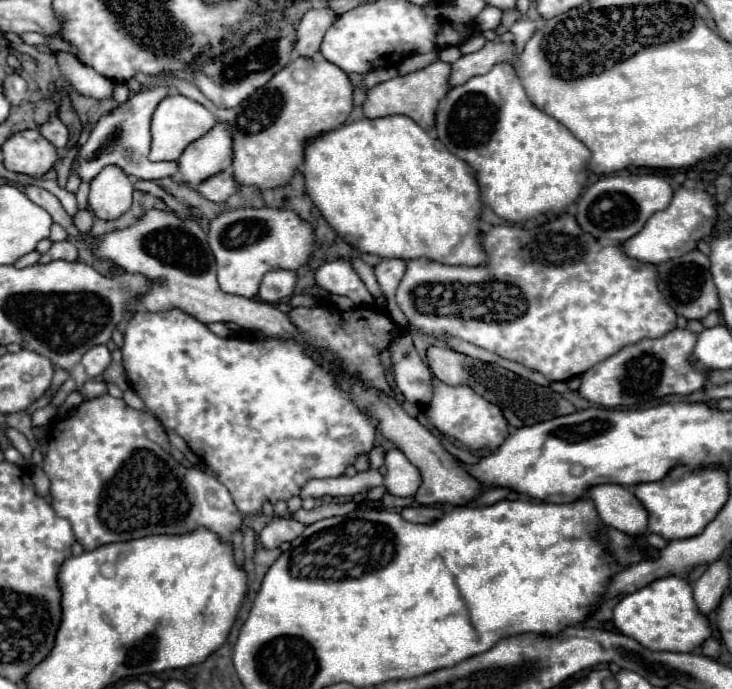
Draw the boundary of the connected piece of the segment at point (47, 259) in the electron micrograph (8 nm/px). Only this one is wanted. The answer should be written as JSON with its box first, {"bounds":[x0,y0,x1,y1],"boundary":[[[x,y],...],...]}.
{"bounds":[39,241,77,263],"boundary":[[[61,241],[61,243],[53,243],[51,249],[47,253],[41,255],[39,263],[51,263],[55,259],[63,259],[63,261],[77,261],[77,247],[71,241]]]}

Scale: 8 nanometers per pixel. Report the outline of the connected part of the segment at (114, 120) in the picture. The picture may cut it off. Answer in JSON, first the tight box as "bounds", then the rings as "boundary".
{"bounds":[77,87,177,181],"boundary":[[[145,87],[143,91],[135,93],[129,97],[127,103],[119,105],[113,109],[109,115],[101,117],[97,125],[93,127],[87,143],[79,147],[77,159],[81,163],[79,167],[79,177],[83,181],[91,181],[103,167],[115,165],[123,169],[127,175],[135,175],[139,179],[161,179],[161,177],[171,177],[177,173],[175,163],[151,163],[147,159],[149,155],[149,119],[155,107],[159,105],[161,99],[165,99],[171,93],[169,87]]]}

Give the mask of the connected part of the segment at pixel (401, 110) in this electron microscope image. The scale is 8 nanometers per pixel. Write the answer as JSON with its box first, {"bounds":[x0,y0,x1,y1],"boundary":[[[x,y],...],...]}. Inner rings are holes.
{"bounds":[363,61,449,133],"boundary":[[[433,61],[429,67],[409,73],[403,77],[389,79],[381,85],[375,85],[373,89],[367,91],[367,99],[363,103],[363,117],[365,119],[379,119],[379,117],[389,117],[389,115],[407,115],[411,117],[421,129],[427,133],[435,129],[435,109],[437,103],[447,95],[447,73],[449,65],[441,61]]]}

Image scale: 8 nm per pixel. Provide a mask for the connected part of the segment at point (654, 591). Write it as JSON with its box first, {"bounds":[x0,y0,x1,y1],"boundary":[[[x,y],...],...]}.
{"bounds":[613,577,711,653],"boundary":[[[665,577],[631,595],[625,595],[613,609],[613,623],[623,635],[655,651],[687,653],[711,635],[709,619],[695,609],[691,585],[681,577]]]}

